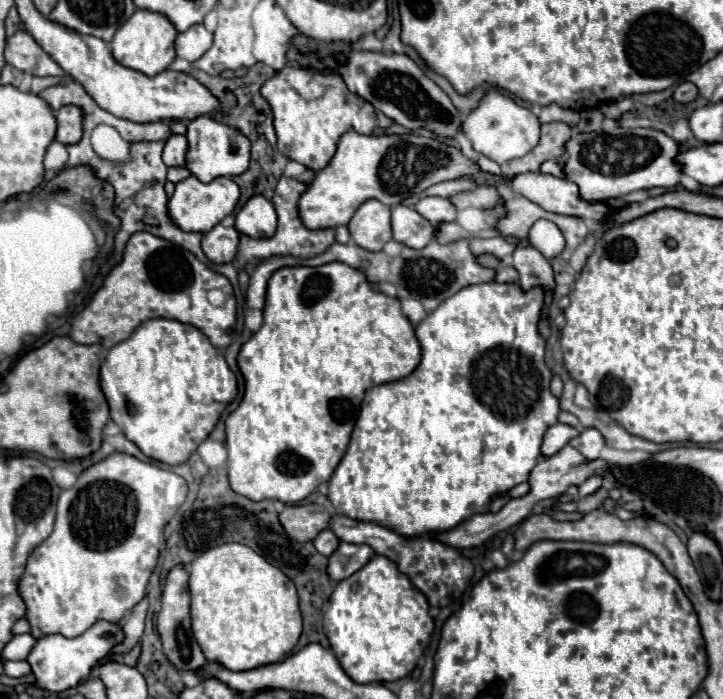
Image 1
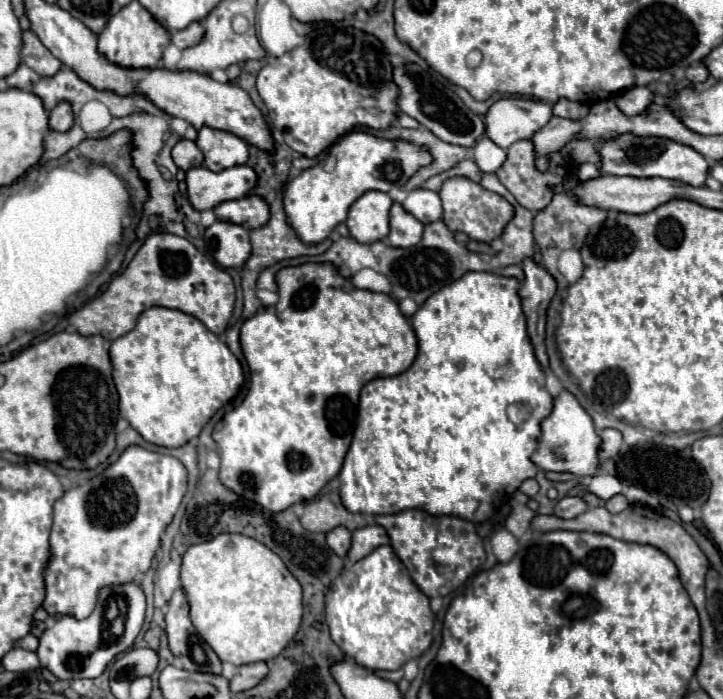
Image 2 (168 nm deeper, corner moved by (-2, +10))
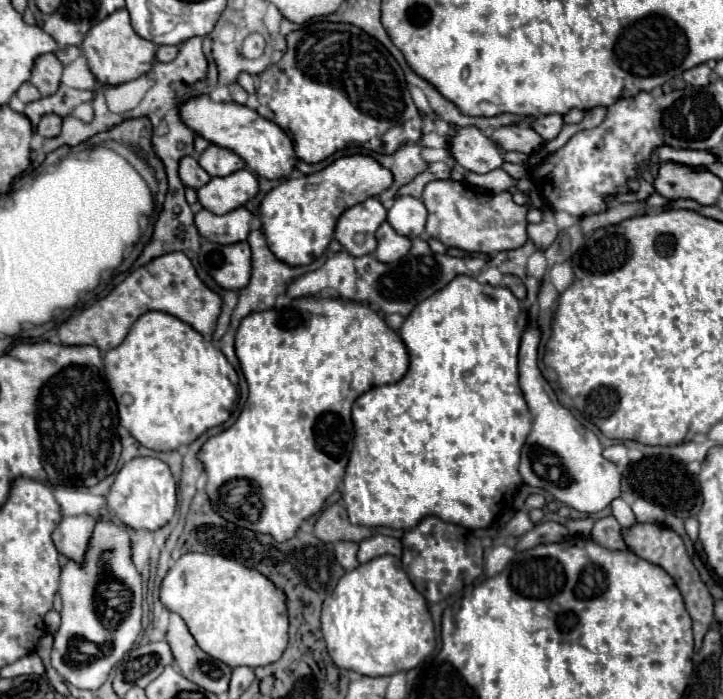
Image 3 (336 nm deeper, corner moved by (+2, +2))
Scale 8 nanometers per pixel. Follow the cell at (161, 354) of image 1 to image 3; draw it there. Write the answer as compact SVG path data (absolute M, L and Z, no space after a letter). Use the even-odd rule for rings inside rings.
M166 312L142 314L124 342L106 352L104 366L108 386L118 404L120 424L150 450L176 450L182 444L192 444L208 428L226 422L238 398L238 374L226 356L192 326Z

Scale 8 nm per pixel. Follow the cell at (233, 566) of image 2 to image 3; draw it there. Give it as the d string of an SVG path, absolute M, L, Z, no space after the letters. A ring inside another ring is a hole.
M184 554L166 574L160 588L160 600L168 610L184 618L196 644L206 654L224 662L230 668L268 666L276 662L288 646L288 606L284 592L262 572L244 566L234 558L226 558L222 554Z

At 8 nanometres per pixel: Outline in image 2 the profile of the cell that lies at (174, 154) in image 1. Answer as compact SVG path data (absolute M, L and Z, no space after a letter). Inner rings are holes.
M180 140L172 150L172 158L174 158L176 166L182 168L182 170L202 166L202 162L204 162L204 156L202 156L200 148L192 140Z

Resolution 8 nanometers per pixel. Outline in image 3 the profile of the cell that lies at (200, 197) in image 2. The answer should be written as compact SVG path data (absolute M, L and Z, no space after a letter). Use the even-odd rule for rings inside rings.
M238 170L224 178L212 178L208 184L200 186L198 202L214 214L226 214L234 208L244 206L256 194L258 194L256 174L248 170Z

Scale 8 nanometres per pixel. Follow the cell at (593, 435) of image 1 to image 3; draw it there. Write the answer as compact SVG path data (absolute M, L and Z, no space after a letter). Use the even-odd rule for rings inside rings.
M612 444L604 448L604 458L614 462L616 466L626 466L628 464L628 448L624 444Z

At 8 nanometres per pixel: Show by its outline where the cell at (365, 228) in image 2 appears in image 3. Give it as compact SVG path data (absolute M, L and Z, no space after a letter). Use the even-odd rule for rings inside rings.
M366 198L364 202L348 208L336 224L336 240L350 254L372 254L376 250L376 230L386 220L386 208L378 198Z

